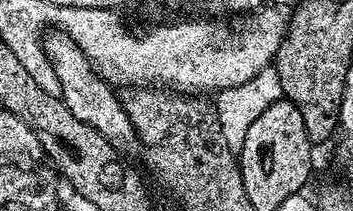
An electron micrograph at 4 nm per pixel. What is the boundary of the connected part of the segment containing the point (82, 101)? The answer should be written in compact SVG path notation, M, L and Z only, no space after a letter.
M54 28L45 35L43 46L46 49L50 63L60 80L60 97L66 106L76 116L76 120L84 120L96 132L107 138L112 148L123 156L138 154L140 143L132 128L132 120L128 116L123 99L114 95L115 87L107 82L92 65L89 56L74 43L74 37L65 29Z

